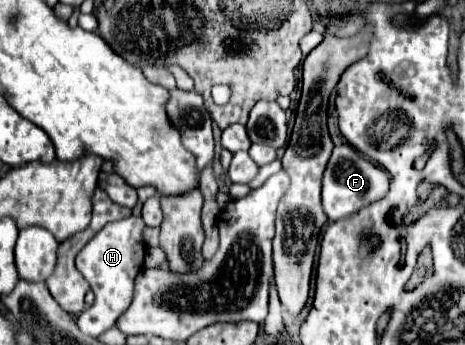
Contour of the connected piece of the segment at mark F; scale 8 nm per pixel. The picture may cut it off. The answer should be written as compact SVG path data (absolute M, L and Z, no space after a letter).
M348 143L336 145L334 151L332 151L332 157L326 165L324 179L322 179L322 207L324 207L324 213L328 215L330 221L346 217L346 215L358 211L360 207L382 199L384 193L388 191L388 183L390 183L390 177L388 177L388 171L384 167L380 167L378 163L368 161L364 155L360 155Z

